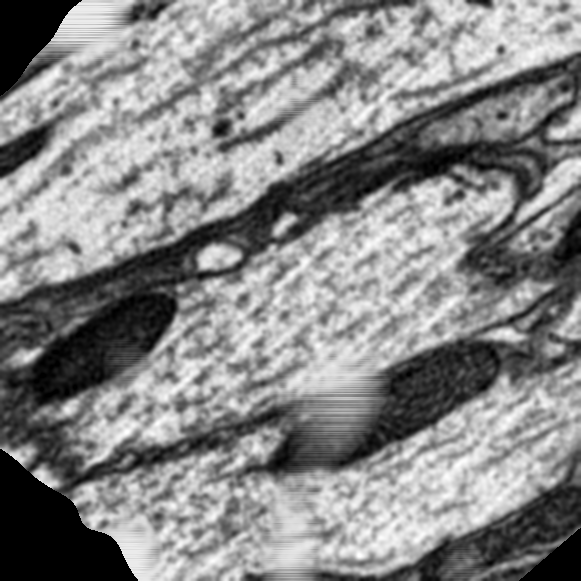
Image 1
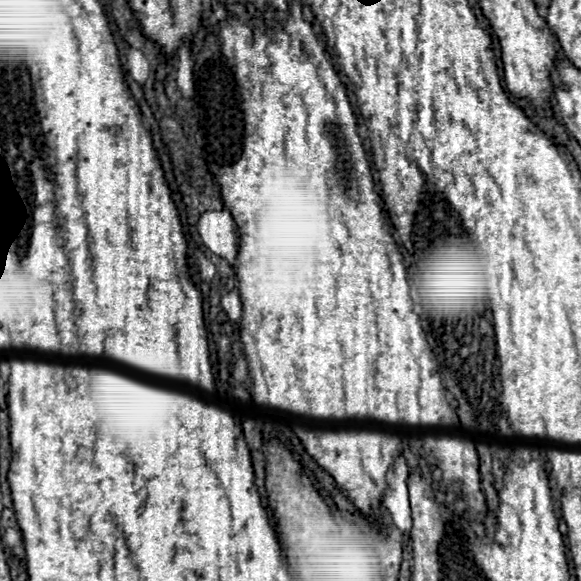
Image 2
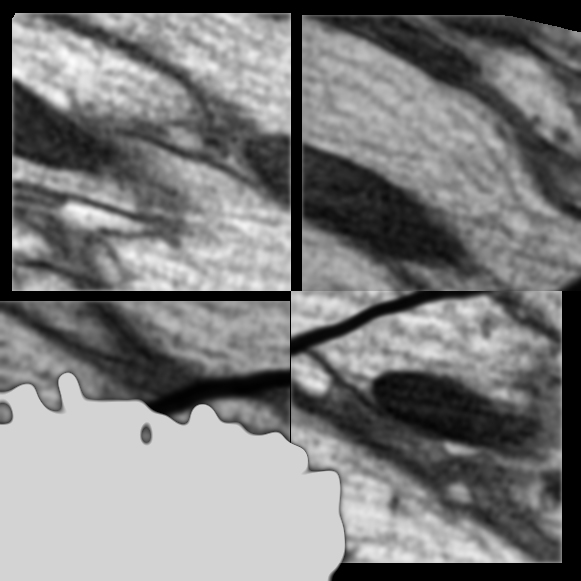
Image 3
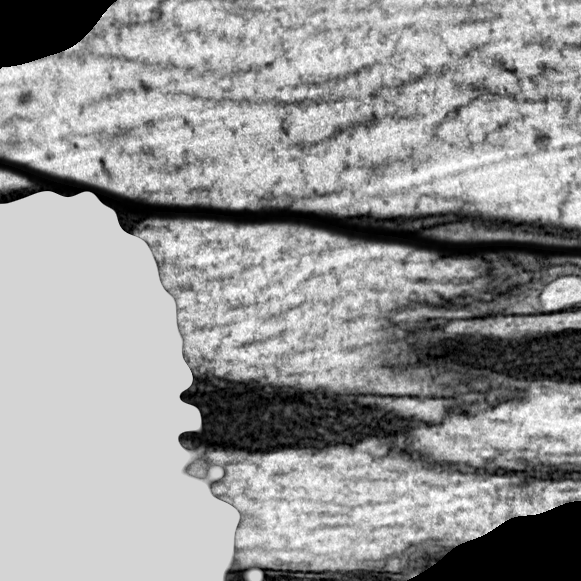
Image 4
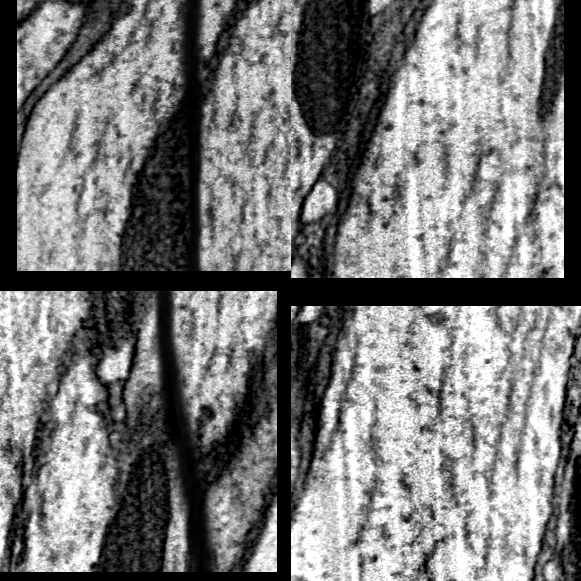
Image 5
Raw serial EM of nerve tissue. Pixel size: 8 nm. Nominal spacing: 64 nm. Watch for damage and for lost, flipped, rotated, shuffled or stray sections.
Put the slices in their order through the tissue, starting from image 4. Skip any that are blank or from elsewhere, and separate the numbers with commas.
4, 5, 1, 3, 2

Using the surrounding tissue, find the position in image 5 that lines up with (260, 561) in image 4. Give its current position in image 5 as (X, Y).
(26, 163)

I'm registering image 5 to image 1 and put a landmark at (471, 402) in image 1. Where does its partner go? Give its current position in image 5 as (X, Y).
(78, 305)

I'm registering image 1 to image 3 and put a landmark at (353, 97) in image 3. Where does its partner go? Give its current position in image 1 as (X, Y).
(479, 465)

